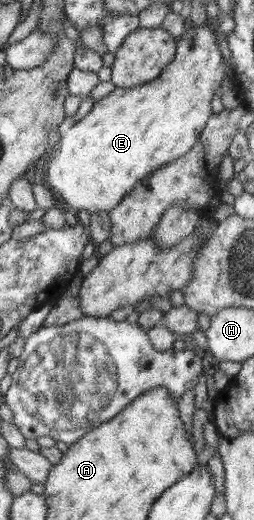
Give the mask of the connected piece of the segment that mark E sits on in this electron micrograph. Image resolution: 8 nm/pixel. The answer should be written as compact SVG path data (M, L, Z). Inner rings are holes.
M192 24L191 29L186 29L177 39L176 54L173 60L153 81L140 86L131 86L130 88L115 87L107 96L95 101L90 112L65 132L60 140L60 151L58 154L49 154L47 157L48 170L46 172L48 172L48 177L44 182L47 182L53 191L58 192L62 202L68 204L74 212L79 210L88 210L91 213L98 212L99 210L109 212L109 210L114 209L122 200L122 197L129 193L143 178L146 178L149 174L152 174L170 161L180 158L196 145L203 128L213 114L212 105L210 105L212 104L212 96L220 90L222 80L226 78L225 69L223 57L220 49L218 49L212 29L208 24L202 26Z

